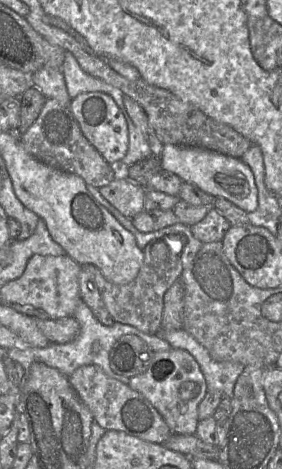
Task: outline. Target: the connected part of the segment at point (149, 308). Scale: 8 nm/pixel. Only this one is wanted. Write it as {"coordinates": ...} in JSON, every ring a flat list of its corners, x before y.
{"coordinates":[[179,240,178,243,177,245,170,244,170,254,164,262,154,262,151,257,151,248,154,242,149,242,143,249,144,259,138,275,132,282,125,285,111,283,93,265,81,266,94,279,104,305,115,322,135,327,149,335,156,335,160,332,165,293,175,282,180,280,184,269,180,260,184,242]]}

